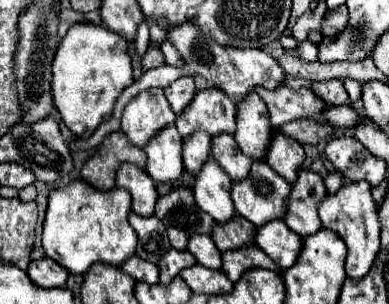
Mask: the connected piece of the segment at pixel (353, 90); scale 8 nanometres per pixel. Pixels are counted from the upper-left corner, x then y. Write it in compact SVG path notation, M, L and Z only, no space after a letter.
M345 79L343 85L345 85L345 89L347 89L349 97L351 97L351 103L361 101L361 83L357 83L357 81L353 81L353 79Z

